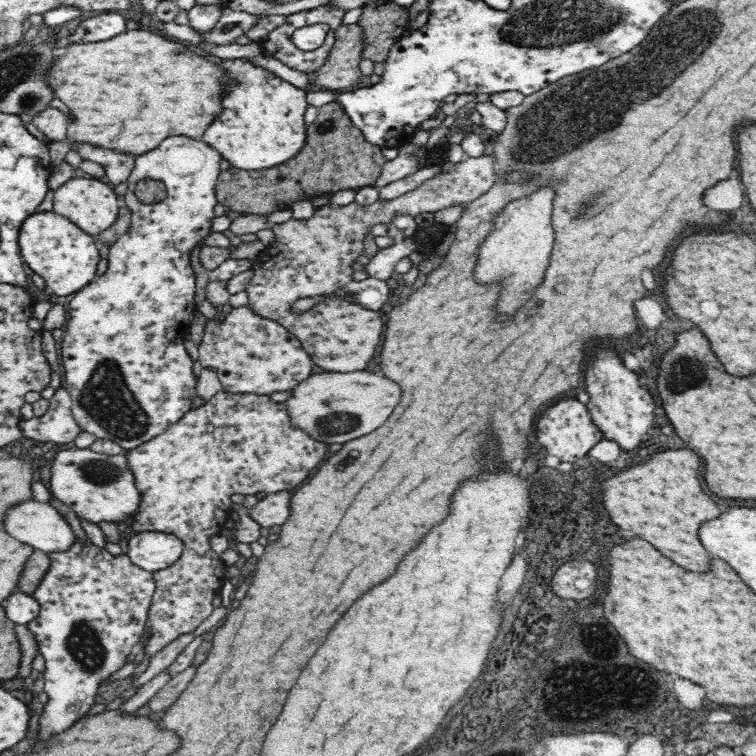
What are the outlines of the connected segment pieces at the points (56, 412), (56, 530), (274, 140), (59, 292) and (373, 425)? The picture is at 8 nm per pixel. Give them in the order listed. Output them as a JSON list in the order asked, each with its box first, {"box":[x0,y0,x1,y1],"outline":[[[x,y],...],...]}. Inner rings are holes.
[{"box":[19,386,82,444],"outline":[[[61,386],[55,390],[53,397],[49,400],[48,410],[42,416],[23,420],[19,427],[22,428],[22,434],[26,438],[32,438],[32,440],[44,443],[56,442],[56,444],[68,444],[82,432],[72,414],[70,393]]]},{"box":[4,500,76,553],"outline":[[[26,500],[26,502],[20,502],[20,504],[12,506],[12,510],[6,512],[4,528],[8,530],[8,534],[12,538],[16,538],[24,544],[30,544],[34,548],[40,548],[44,553],[68,550],[76,538],[74,532],[70,529],[70,525],[56,508],[46,504],[46,502],[36,502],[36,500]]]},{"box":[202,57,308,170],"outline":[[[245,57],[228,59],[228,62],[222,62],[222,66],[224,66],[230,86],[224,94],[222,114],[216,118],[216,122],[212,122],[212,126],[208,126],[208,130],[202,136],[202,141],[215,148],[224,160],[228,160],[232,166],[240,170],[270,169],[294,157],[304,146],[307,137],[307,124],[304,123],[308,106],[307,91],[280,79],[270,70],[254,65]]]},{"box":[18,211,101,296],"outline":[[[54,211],[39,212],[27,216],[23,220],[23,225],[20,226],[18,244],[24,263],[28,264],[34,273],[44,278],[45,284],[48,284],[48,288],[52,288],[52,292],[56,296],[68,296],[86,286],[94,278],[98,260],[101,260],[98,248],[96,248],[95,236],[85,233],[71,220]]]},{"box":[285,370,400,444],"outline":[[[327,370],[324,373],[314,373],[299,382],[285,400],[292,424],[324,444],[334,444],[334,442],[342,444],[358,436],[370,434],[372,430],[376,430],[388,420],[388,416],[392,414],[398,402],[400,402],[400,386],[388,378],[380,378],[370,372],[338,374]],[[302,414],[308,414],[308,416],[302,418]],[[348,418],[350,418],[350,428],[340,428],[342,426],[340,420],[344,420],[346,424]]]}]

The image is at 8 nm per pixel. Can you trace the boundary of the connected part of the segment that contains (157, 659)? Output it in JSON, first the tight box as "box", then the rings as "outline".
{"box":[131,632,195,689],"outline":[[[193,632],[182,634],[182,636],[178,636],[174,642],[170,642],[168,646],[164,646],[160,652],[156,652],[150,659],[146,670],[134,679],[131,686],[139,689],[141,686],[144,686],[146,682],[150,682],[154,676],[158,676],[162,670],[166,670],[170,664],[178,658],[180,652],[192,642],[194,637],[195,635]]]}

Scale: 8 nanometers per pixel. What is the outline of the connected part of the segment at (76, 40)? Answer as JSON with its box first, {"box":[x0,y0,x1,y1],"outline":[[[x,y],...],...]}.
{"box":[66,12,126,44],"outline":[[[114,12],[101,13],[94,18],[80,22],[74,32],[70,32],[66,44],[84,44],[84,42],[100,42],[115,38],[118,34],[126,32],[126,19]]]}

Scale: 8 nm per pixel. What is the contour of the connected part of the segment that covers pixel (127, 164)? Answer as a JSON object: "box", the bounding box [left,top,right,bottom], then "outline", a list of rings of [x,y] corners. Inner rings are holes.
{"box":[72,144,135,184],"outline":[[[72,144],[72,149],[80,154],[85,161],[97,162],[102,165],[106,174],[106,180],[110,184],[122,184],[125,182],[135,165],[135,158],[129,152],[116,152],[101,146],[91,144]]]}

